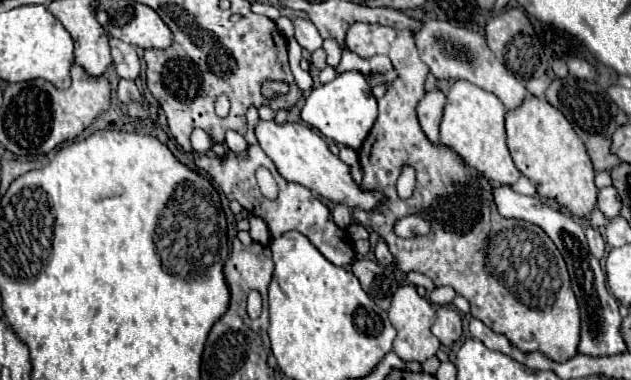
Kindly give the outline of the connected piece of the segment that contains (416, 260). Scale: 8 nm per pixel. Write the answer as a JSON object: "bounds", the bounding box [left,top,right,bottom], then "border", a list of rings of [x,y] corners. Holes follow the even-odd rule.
{"bounds":[345,22,581,362],"border":[[[359,22],[349,28],[345,42],[363,58],[387,54],[399,74],[397,80],[389,82],[387,94],[379,100],[379,118],[359,154],[363,166],[361,186],[385,192],[387,202],[379,212],[353,210],[355,220],[365,228],[379,232],[403,272],[421,272],[437,286],[451,286],[457,294],[469,300],[475,318],[493,332],[505,334],[519,350],[541,350],[555,362],[573,358],[577,354],[581,320],[561,252],[539,226],[523,220],[501,218],[489,192],[483,190],[485,186],[481,184],[481,178],[459,178],[481,174],[469,168],[447,146],[431,144],[417,122],[415,108],[425,94],[423,86],[429,68],[425,68],[417,56],[413,32]],[[403,164],[411,164],[417,170],[417,188],[407,200],[401,200],[395,190],[395,180]],[[475,192],[481,192],[477,212]],[[417,210],[431,220],[431,232],[413,240],[397,238],[393,234],[393,224],[405,214]]]}

